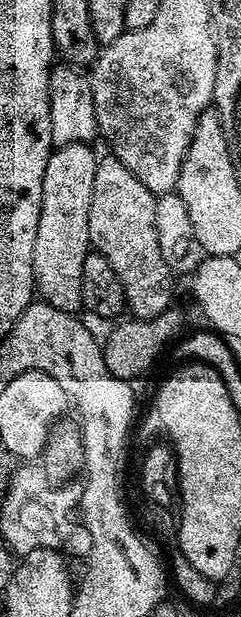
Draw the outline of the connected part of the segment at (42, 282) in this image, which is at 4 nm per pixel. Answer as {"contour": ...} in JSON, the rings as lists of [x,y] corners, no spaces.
{"contour":[[[64,143],[48,156],[42,181],[42,205],[38,233],[34,237],[32,273],[39,298],[60,311],[81,310],[82,265],[90,253],[88,222],[90,197],[94,193],[94,173],[98,155],[84,143]]]}

